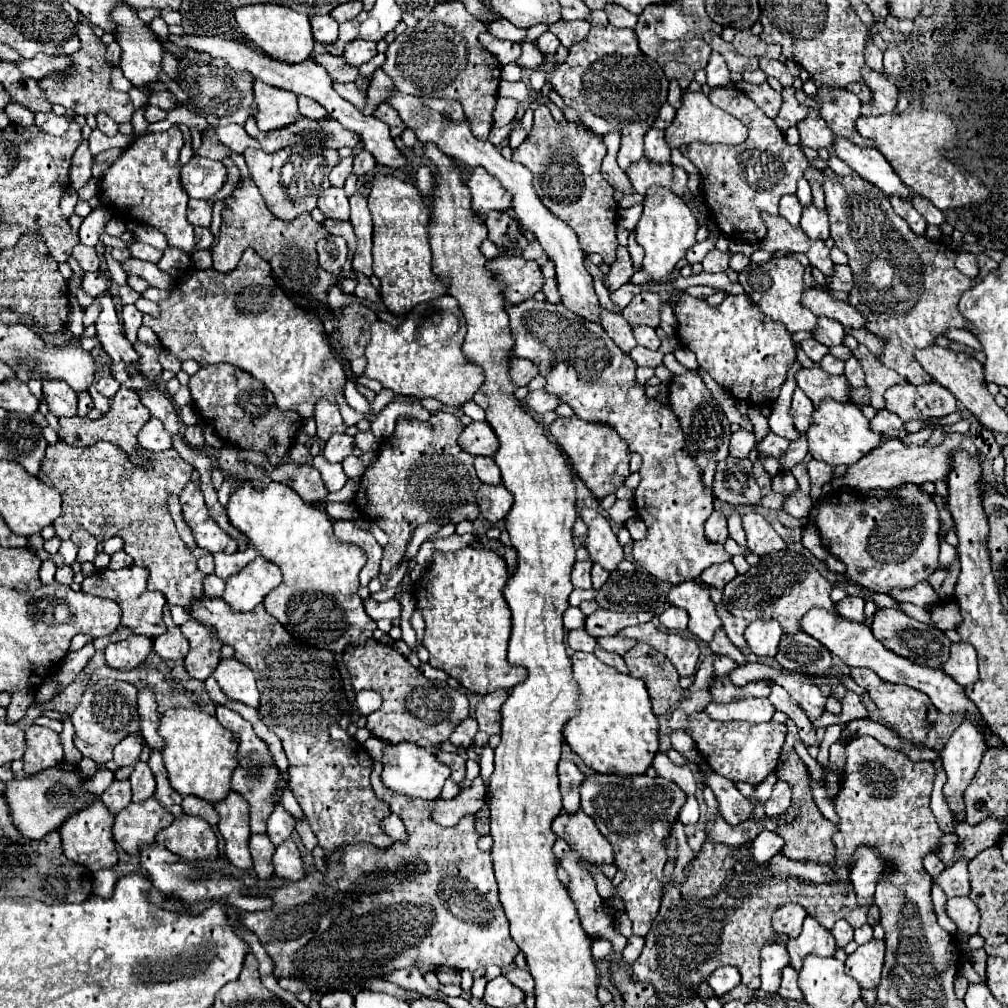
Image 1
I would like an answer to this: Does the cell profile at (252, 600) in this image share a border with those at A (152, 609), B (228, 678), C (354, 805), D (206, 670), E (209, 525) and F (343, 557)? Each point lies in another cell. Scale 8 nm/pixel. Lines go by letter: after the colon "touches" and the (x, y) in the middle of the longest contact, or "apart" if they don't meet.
A: apart
B: apart
C: touches (239, 610)
D: apart
E: apart
F: touches (279, 570)

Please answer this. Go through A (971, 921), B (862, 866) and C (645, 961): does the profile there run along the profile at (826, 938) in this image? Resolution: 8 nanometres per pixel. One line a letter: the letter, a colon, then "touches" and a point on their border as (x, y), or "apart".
A: apart
B: apart
C: touches (819, 922)

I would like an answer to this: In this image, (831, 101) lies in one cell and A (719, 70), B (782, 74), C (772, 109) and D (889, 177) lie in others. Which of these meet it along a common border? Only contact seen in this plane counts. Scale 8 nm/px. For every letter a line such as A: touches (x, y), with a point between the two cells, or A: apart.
A: apart
B: apart
C: apart
D: touches (855, 143)

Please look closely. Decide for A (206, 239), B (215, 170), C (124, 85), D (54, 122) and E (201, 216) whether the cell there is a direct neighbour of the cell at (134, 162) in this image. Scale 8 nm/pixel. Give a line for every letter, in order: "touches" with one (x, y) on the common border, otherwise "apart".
A: touches (194, 237)
B: touches (182, 184)
C: apart
D: apart
E: touches (187, 215)

